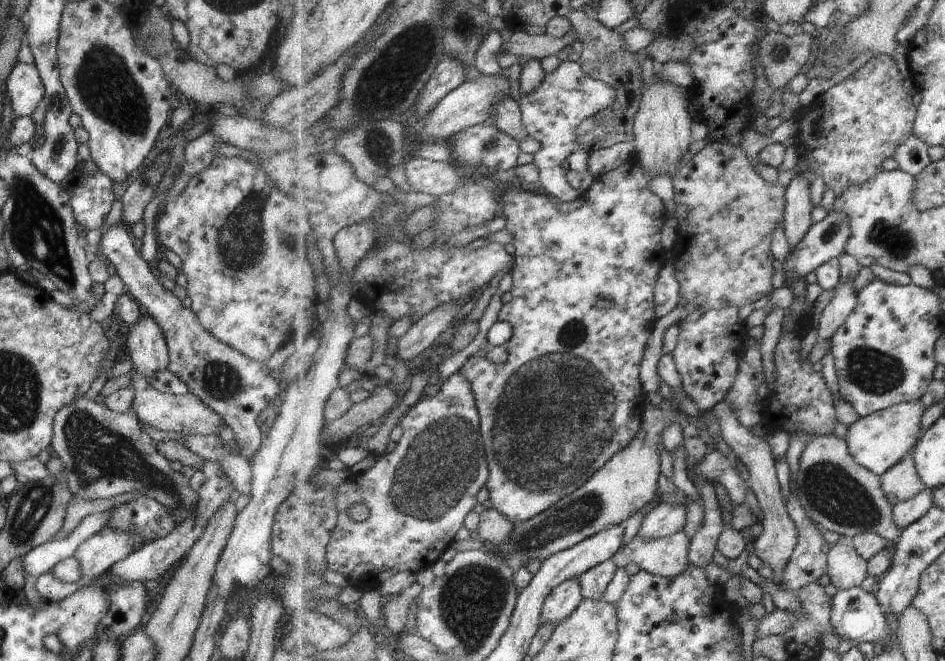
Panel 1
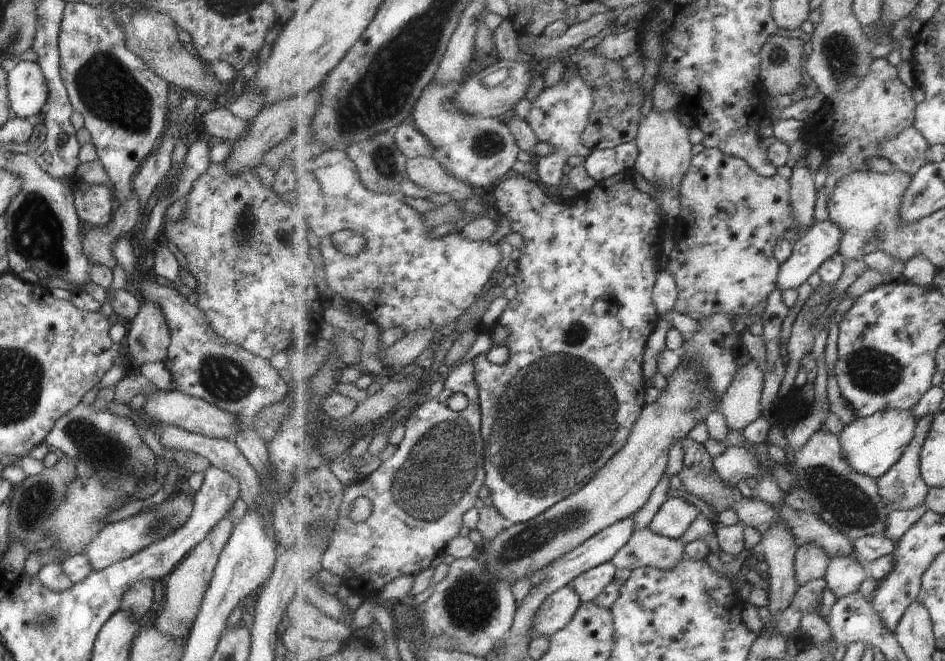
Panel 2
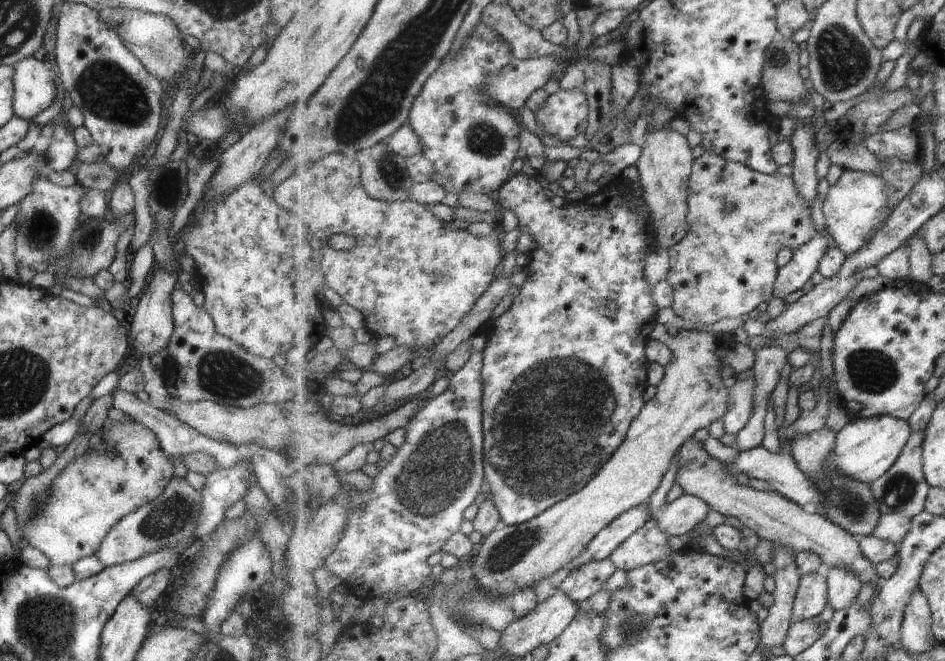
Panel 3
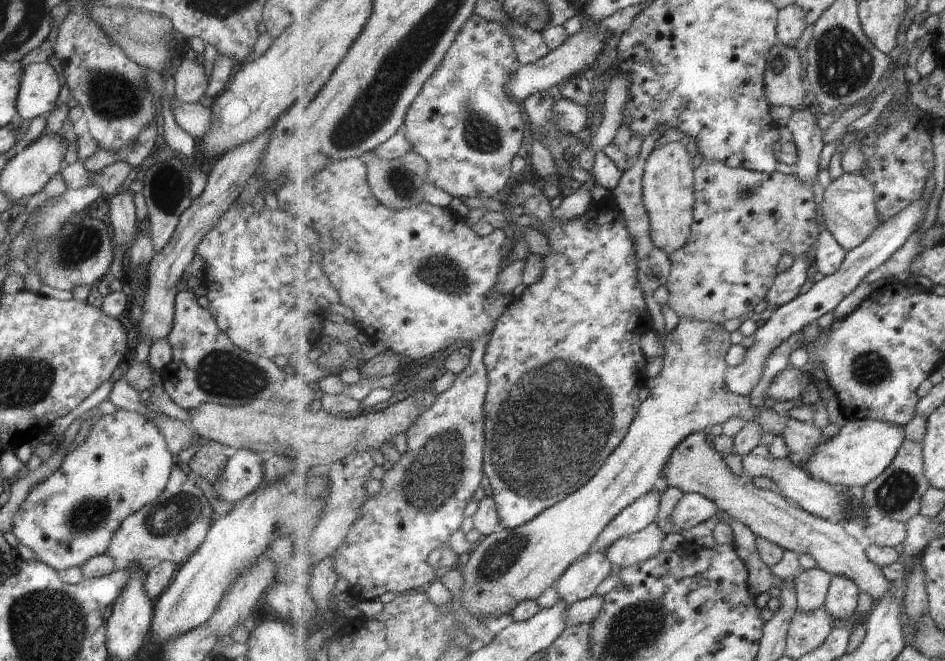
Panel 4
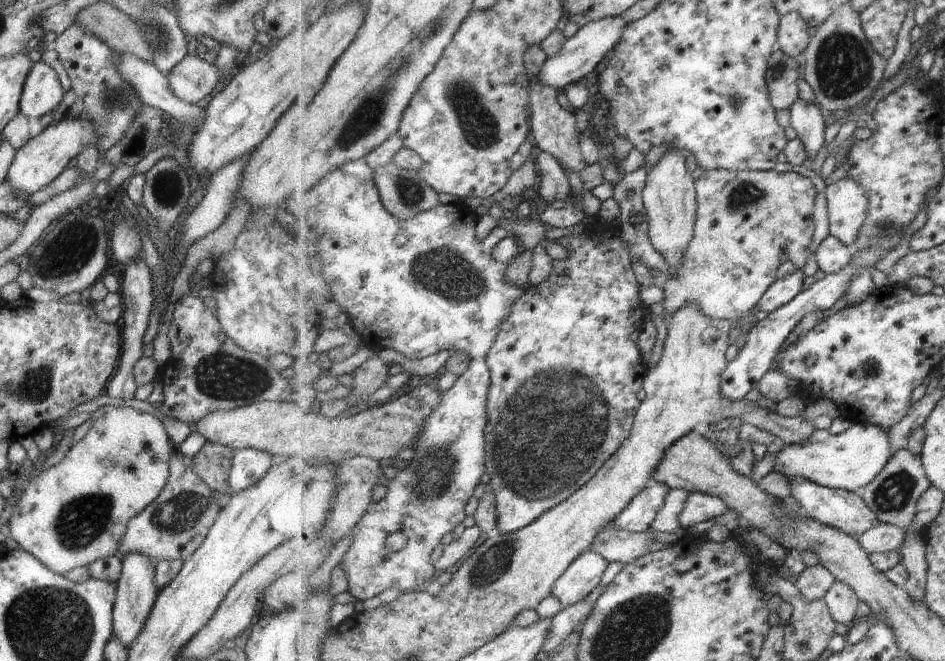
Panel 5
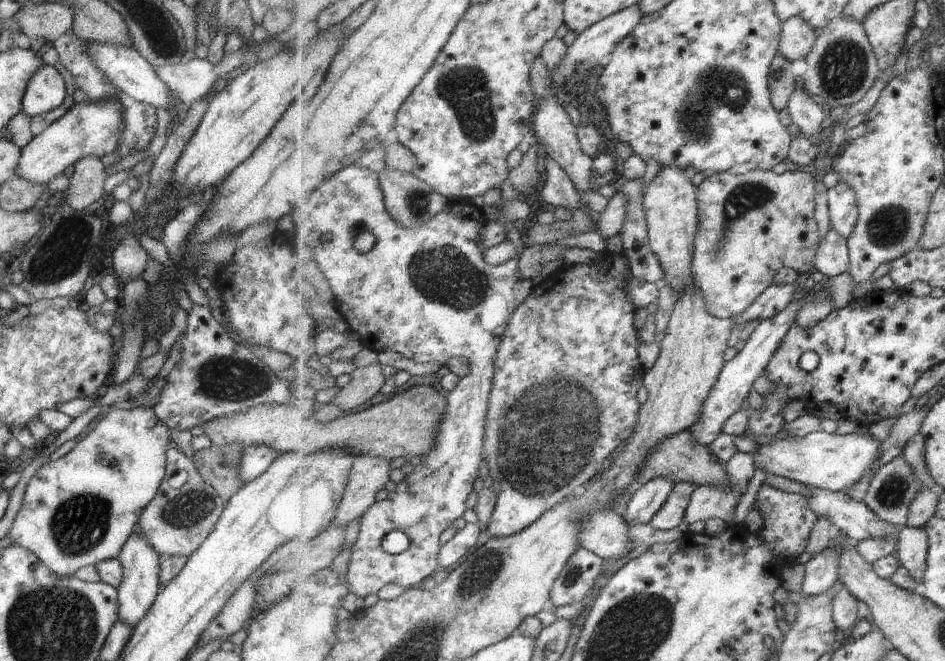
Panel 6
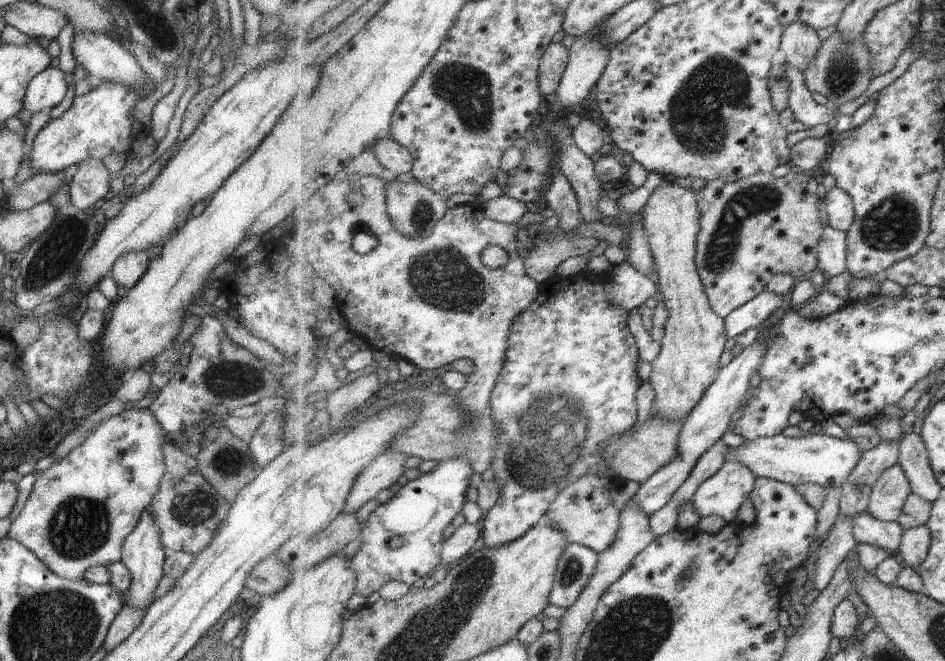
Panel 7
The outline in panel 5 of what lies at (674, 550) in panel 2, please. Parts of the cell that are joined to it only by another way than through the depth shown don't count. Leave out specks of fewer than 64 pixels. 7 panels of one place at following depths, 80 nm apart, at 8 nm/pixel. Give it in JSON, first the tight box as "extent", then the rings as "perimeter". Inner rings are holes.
{"extent":[591,522,655,565],"perimeter":[[[611,522],[599,531],[591,550],[607,559],[607,562],[622,562],[626,565],[649,553],[647,548],[655,541],[654,532],[653,528],[647,533],[621,530]]]}

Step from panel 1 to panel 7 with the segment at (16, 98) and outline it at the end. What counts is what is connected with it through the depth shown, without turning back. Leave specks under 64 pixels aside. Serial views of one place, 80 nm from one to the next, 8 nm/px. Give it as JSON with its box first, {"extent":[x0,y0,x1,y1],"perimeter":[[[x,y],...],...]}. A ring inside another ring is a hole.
{"extent":[22,66,67,113],"perimeter":[[[51,66],[37,73],[27,83],[22,107],[34,113],[57,106],[63,100],[67,86],[63,76],[65,73],[59,67]]]}

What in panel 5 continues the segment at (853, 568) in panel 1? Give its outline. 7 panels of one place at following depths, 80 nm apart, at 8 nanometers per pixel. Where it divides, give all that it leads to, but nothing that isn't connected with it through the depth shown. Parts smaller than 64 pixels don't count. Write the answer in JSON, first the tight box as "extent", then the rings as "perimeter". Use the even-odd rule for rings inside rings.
{"extent":[824,581,861,628],"perimeter":[[[837,581],[824,596],[824,599],[836,622],[849,628],[857,619],[857,609],[861,600],[857,593],[850,586],[847,586],[847,583]]]}

